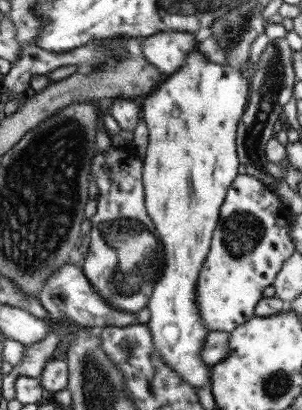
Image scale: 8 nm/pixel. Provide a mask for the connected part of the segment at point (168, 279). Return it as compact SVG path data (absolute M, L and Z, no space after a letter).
M198 47L188 55L187 63L178 72L165 77L145 100L143 107L150 132L145 158L146 208L160 231L166 262L164 276L154 289L148 306L152 314L148 325L154 333L156 348L166 364L177 370L197 391L213 382L211 378L214 367L204 361L204 348L208 346L212 330L207 328L202 308L199 308L200 276L203 275L208 256L212 252L216 230L223 219L224 203L242 168L239 128L250 92L244 75L245 71L239 71L233 66L212 62Z

